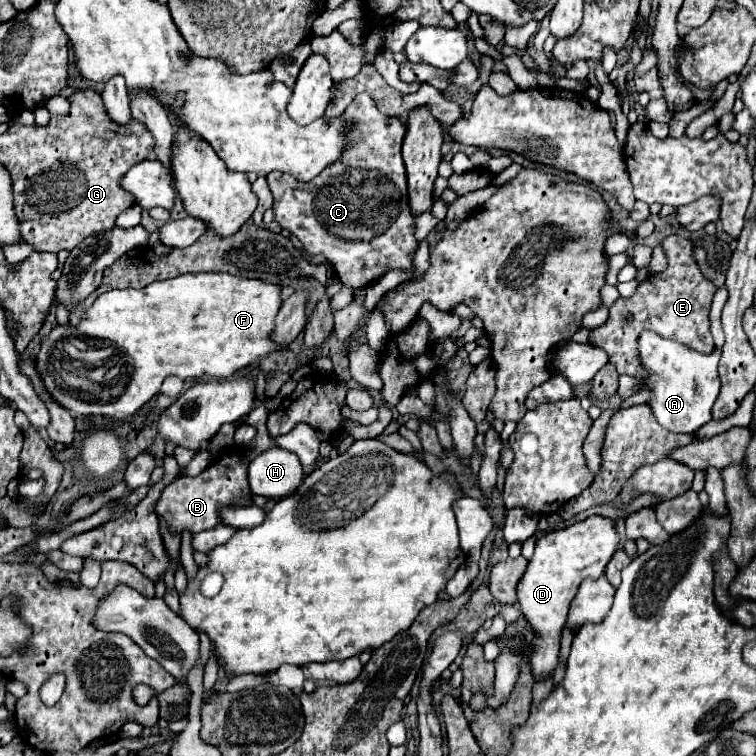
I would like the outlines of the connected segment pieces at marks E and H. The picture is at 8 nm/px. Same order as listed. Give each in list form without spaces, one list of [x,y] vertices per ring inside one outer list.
[[[668,235],[662,239],[662,249],[668,259],[668,267],[662,273],[654,273],[646,281],[638,283],[632,297],[618,297],[610,307],[608,321],[590,331],[588,343],[602,347],[608,353],[610,363],[620,375],[638,375],[642,365],[638,363],[636,341],[640,331],[652,329],[666,339],[686,343],[696,351],[714,351],[714,339],[710,333],[710,303],[716,293],[716,285],[708,281],[692,259],[692,241],[682,235]]]
[[[270,447],[248,465],[248,485],[254,495],[286,497],[304,479],[298,457],[286,449]]]

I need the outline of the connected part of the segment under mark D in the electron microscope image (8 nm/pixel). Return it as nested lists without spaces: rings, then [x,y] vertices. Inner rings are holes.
[[[588,517],[586,521],[574,523],[566,529],[548,531],[544,533],[534,549],[532,559],[528,561],[528,567],[518,583],[518,607],[522,611],[522,617],[526,619],[528,627],[536,635],[536,651],[532,655],[532,671],[534,677],[546,677],[552,673],[558,665],[558,653],[560,653],[560,635],[566,625],[568,607],[574,599],[580,583],[590,577],[598,579],[598,575],[604,573],[610,557],[614,555],[618,547],[618,531],[614,521],[606,517]]]

